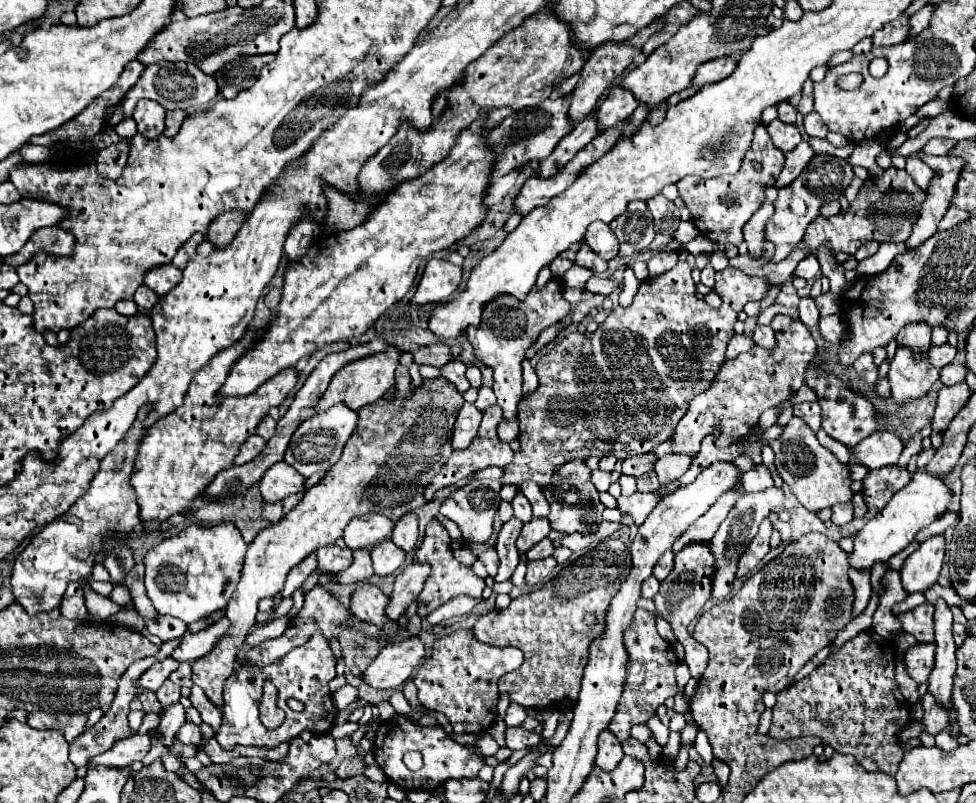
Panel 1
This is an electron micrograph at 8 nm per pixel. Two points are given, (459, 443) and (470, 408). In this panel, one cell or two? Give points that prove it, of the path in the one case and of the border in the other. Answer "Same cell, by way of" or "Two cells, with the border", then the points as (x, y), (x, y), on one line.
Same cell, by way of (474, 422)

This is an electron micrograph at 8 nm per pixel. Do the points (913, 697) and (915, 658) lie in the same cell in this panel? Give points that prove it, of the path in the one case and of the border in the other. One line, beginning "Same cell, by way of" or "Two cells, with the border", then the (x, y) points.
Two cells, with the border (902, 659), (903, 662), (906, 664), (908, 675), (910, 675), (910, 677), (916, 683), (919, 684)

